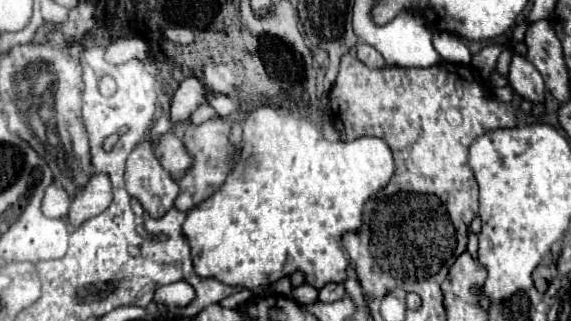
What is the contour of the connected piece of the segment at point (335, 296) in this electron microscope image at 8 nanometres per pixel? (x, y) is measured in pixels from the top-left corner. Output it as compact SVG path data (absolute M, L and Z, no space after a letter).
M327 283L319 289L319 301L323 303L335 303L345 295L345 287L341 283Z

